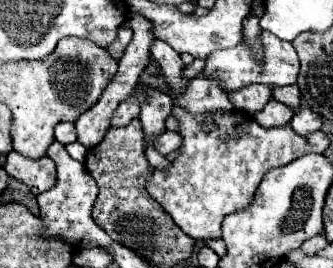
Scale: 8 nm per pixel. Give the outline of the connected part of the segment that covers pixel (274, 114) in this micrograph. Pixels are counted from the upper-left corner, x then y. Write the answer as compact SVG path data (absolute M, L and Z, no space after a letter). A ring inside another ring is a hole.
M270 98L266 108L258 114L254 114L254 120L264 126L264 128L272 128L272 126L284 126L292 120L294 116L294 108L278 102L276 98Z

